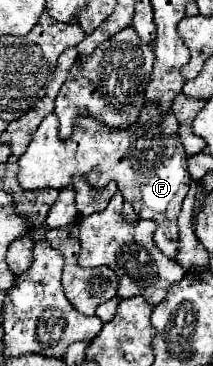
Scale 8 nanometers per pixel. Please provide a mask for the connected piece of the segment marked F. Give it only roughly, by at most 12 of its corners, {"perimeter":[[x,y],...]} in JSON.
{"perimeter":[[172,111],[128,129],[50,113],[18,165],[22,189],[114,179],[174,259],[192,181]]}

